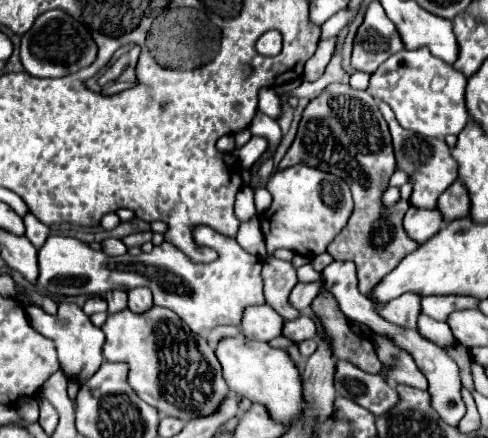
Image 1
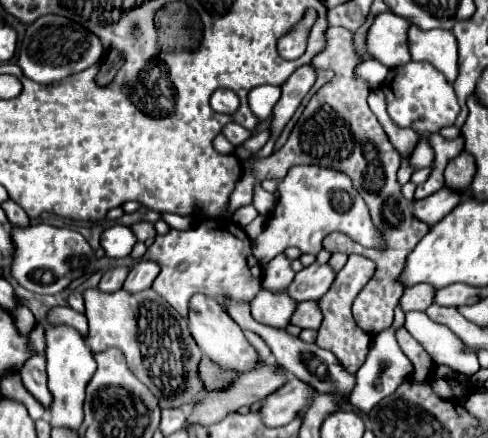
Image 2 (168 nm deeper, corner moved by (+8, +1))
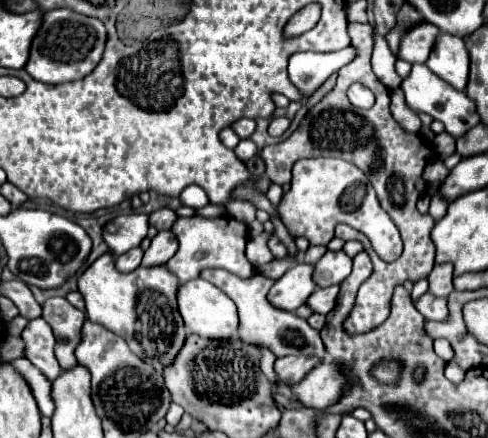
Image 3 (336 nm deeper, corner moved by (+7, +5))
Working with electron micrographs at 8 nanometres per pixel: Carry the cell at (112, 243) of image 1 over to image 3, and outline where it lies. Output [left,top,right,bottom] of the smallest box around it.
[103,215,147,255]

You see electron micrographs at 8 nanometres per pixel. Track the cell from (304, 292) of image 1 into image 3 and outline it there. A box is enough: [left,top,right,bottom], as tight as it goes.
[313,251,351,287]

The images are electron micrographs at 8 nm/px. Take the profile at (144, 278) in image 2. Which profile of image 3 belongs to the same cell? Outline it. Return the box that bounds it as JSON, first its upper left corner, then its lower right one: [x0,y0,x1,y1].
[141,231,177,267]

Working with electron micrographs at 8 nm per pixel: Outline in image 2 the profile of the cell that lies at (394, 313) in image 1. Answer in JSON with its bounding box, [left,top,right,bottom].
[400,283,434,313]

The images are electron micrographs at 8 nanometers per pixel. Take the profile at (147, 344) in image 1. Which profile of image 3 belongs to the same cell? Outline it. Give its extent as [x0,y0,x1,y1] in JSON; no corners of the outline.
[79,253,187,373]

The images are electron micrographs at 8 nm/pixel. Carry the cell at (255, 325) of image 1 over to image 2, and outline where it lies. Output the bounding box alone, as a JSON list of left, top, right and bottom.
[252,289,296,327]

